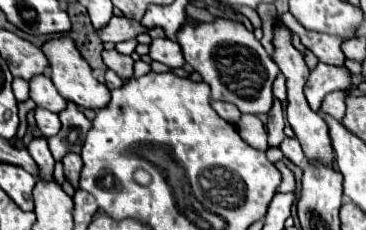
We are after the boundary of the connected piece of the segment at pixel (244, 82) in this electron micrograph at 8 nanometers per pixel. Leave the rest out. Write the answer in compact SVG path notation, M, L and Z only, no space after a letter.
M216 17L214 21L186 21L176 31L176 39L182 47L184 59L194 71L210 85L212 99L234 103L242 113L264 115L270 111L274 95L272 83L280 73L278 65L260 45L252 31L248 31L240 21Z

